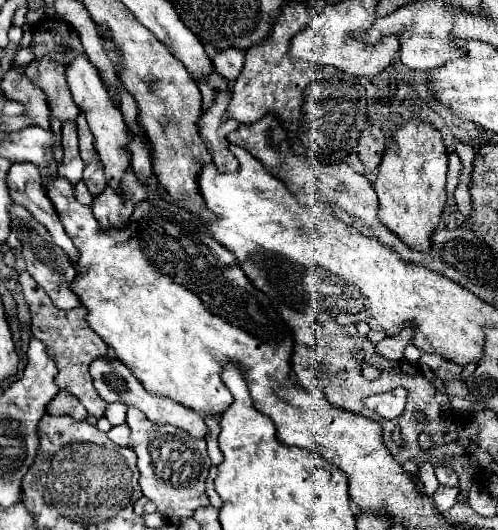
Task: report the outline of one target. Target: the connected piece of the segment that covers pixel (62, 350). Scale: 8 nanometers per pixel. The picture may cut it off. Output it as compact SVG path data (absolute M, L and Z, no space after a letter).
M21 272L19 282L23 286L23 296L31 308L31 330L33 336L39 338L45 346L47 352L51 354L51 358L55 358L55 364L59 368L57 376L55 376L55 384L73 394L87 410L91 416L101 418L107 410L107 402L103 402L93 386L93 378L89 374L89 364L97 358L103 358L107 355L107 344L97 335L89 326L87 326L87 308L79 306L79 314L77 310L59 310L45 294L45 290L41 286L37 286L37 282L31 278L31 274Z

